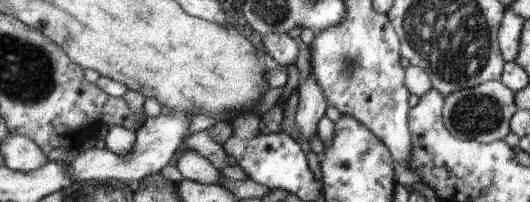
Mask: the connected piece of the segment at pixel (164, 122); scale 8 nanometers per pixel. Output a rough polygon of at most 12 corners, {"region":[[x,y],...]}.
{"region":[[188,112],[147,118],[127,154],[80,151],[78,180],[140,183],[170,163],[190,132]]}

